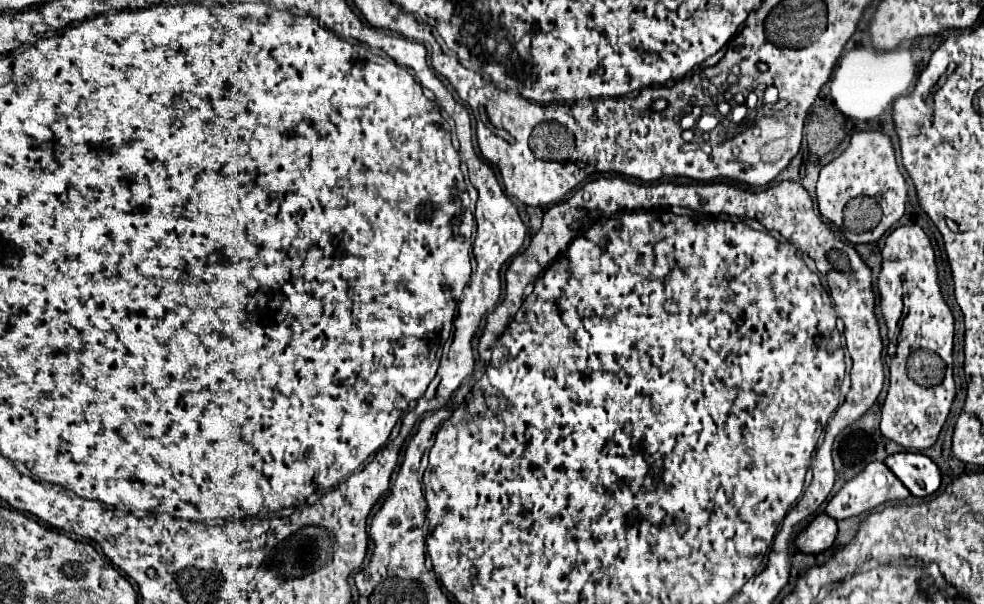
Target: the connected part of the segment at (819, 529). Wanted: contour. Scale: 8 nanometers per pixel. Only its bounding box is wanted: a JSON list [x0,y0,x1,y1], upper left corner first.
[795,514,837,554]

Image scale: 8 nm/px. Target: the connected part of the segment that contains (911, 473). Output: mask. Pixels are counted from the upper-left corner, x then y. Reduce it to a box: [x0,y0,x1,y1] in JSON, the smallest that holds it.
[885,452,941,496]

